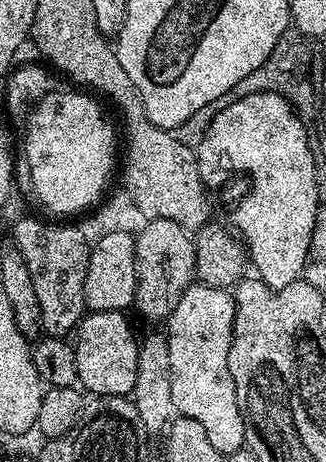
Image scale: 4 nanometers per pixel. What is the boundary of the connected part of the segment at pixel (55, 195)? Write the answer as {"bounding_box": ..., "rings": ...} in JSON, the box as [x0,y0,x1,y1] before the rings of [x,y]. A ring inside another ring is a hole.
{"bounding_box":[24,91,114,213],"rings":[[[59,91],[57,93],[49,93],[44,99],[40,99],[40,103],[34,108],[32,111],[32,115],[24,122],[24,129],[26,129],[26,165],[30,168],[30,185],[34,188],[34,193],[38,196],[38,201],[40,204],[43,205],[46,209],[51,209],[54,213],[78,213],[81,209],[86,209],[89,207],[90,204],[93,203],[94,200],[97,199],[98,196],[101,195],[102,192],[106,189],[106,184],[110,181],[110,172],[114,169],[114,129],[110,126],[110,121],[106,118],[106,113],[104,110],[101,109],[100,106],[97,105],[96,102],[93,101],[92,98],[89,97],[91,94],[86,91],[78,91],[82,93],[65,93],[65,91]]]}

